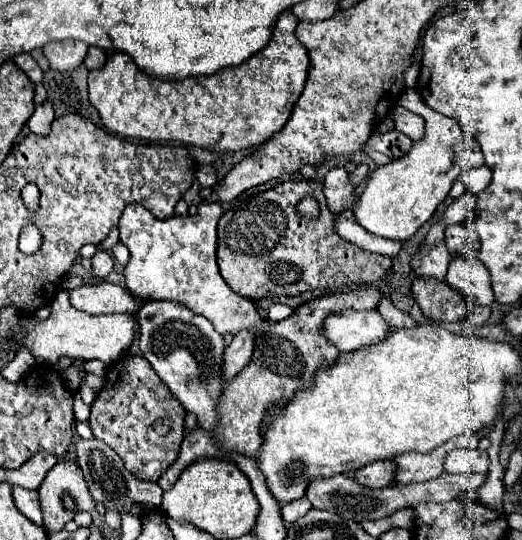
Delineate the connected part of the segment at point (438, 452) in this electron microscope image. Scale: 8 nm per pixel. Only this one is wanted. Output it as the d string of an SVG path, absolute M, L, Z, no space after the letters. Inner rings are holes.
M461 435L461 439L451 439L449 443L443 443L441 447L433 449L433 453L429 455L421 453L399 455L395 459L397 465L395 483L411 485L437 479L445 471L445 457L449 451L457 447L477 447L477 445L479 445L479 435Z

